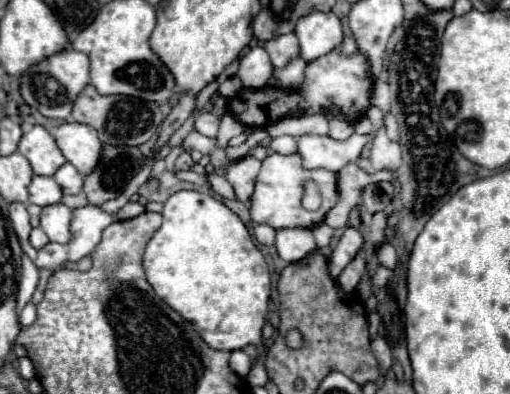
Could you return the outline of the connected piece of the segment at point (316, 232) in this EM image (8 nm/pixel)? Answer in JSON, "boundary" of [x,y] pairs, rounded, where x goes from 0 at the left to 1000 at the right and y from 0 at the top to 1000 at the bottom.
{"boundary":[[[624,566],[624,571],[616,571],[608,586],[612,586],[612,596],[616,596],[616,612],[620,612],[624,632],[643,627],[643,617],[647,617],[647,607],[651,607],[651,596],[655,596],[655,581],[643,576],[639,566]]]}

